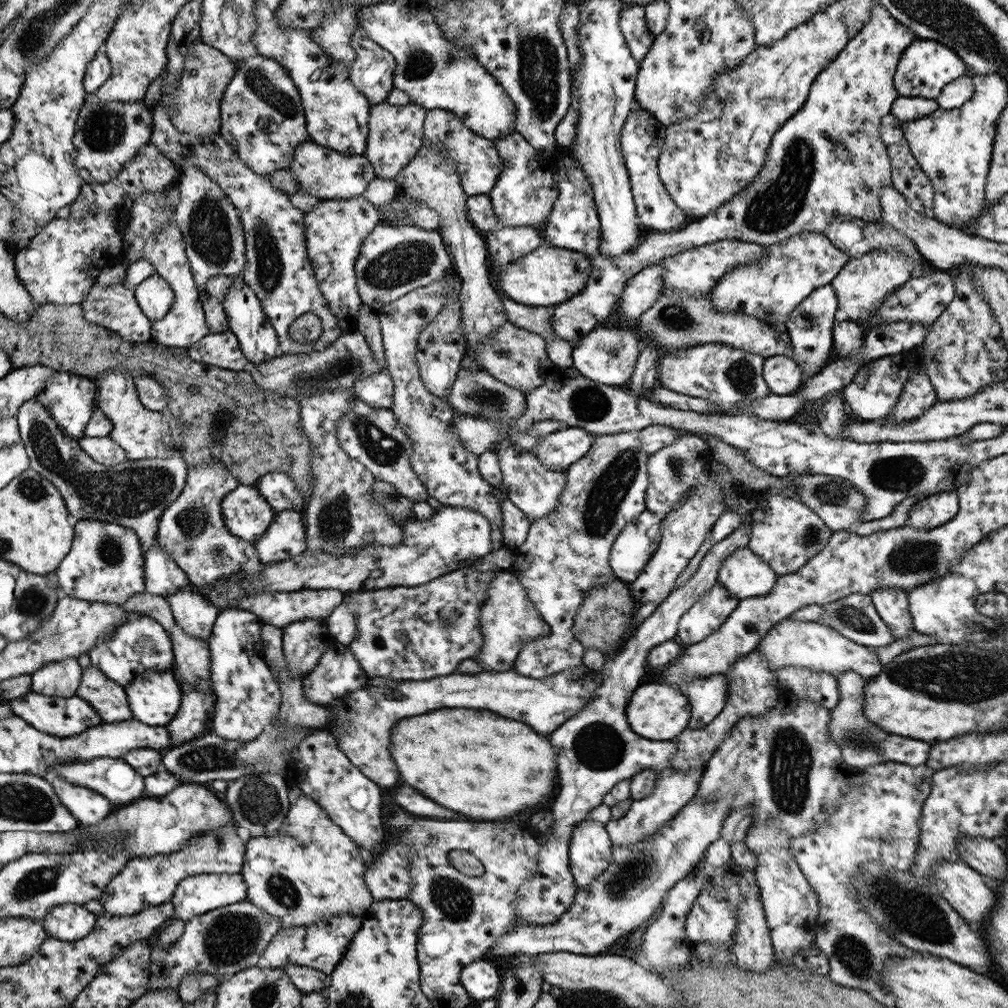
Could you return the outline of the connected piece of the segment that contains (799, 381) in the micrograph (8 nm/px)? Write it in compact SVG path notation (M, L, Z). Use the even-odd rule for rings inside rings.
M785 355L766 358L763 365L763 377L774 394L782 396L798 391L804 382L802 370L798 364Z

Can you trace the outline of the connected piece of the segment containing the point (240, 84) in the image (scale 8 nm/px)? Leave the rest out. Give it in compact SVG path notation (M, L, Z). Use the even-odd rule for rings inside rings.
M258 55L244 59L241 63L236 61L236 63L235 75L226 85L221 100L219 133L232 141L233 148L238 149L238 153L240 153L241 161L248 164L254 172L269 175L275 170L288 168L293 162L296 148L302 143L310 141L298 87L294 84L288 71L278 61Z

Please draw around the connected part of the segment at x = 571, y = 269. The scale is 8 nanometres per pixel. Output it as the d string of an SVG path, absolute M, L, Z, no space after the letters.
M541 246L514 264L500 267L498 280L502 294L510 301L526 306L554 308L584 290L590 270L591 257L586 253Z

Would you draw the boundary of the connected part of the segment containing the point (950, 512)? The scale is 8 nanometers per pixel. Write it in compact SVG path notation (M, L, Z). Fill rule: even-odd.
M954 491L931 494L921 499L908 515L906 525L916 530L930 530L952 520L959 510Z

